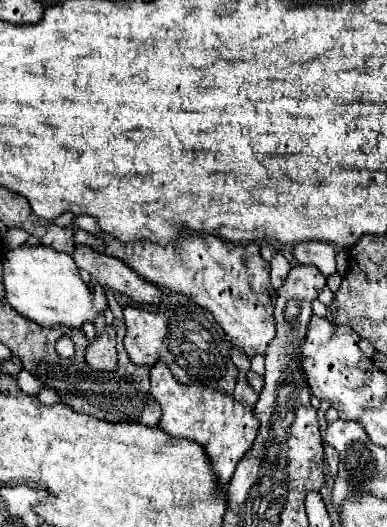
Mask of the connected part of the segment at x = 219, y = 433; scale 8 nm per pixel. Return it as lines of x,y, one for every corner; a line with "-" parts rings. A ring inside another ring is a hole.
158,361
150,369
150,393
162,407
160,429
172,437
186,437
198,441
214,465
218,481
226,485
236,469
236,463
244,457
244,453
252,447
254,437
258,433
260,421
254,417
254,409
242,405
234,395
222,393
214,387
206,385
184,385
176,381
172,371
164,361

